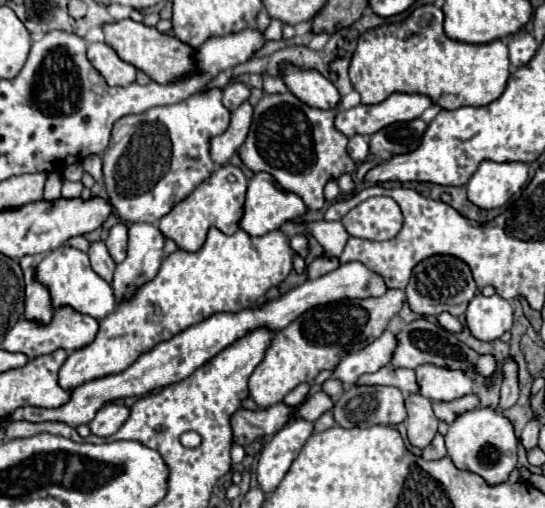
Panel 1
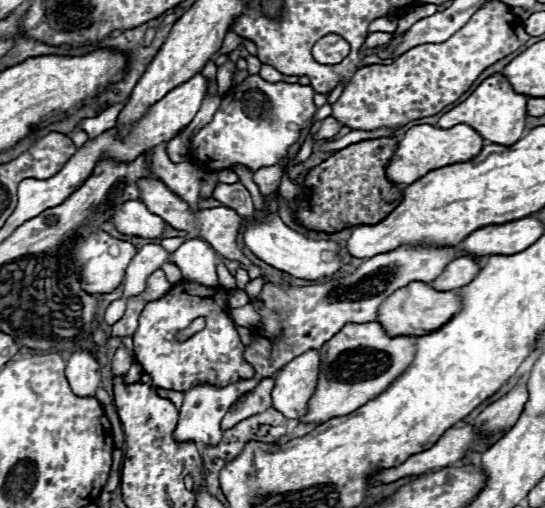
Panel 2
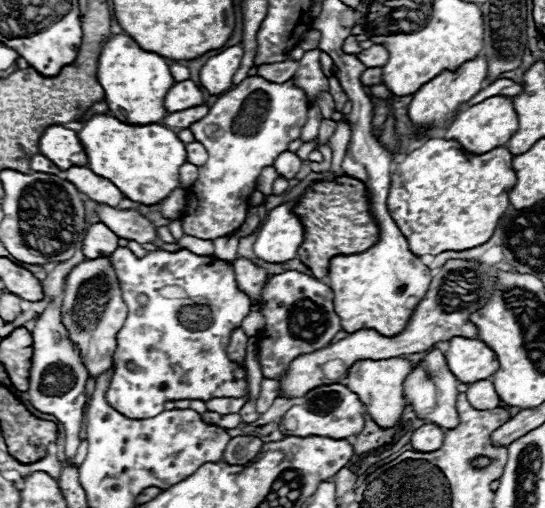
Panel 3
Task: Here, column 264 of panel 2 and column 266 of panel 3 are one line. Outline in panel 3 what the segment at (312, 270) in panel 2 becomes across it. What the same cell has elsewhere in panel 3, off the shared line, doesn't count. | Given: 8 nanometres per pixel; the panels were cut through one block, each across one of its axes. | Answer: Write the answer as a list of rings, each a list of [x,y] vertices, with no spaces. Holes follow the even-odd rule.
[[[292,202],[270,210],[264,226],[258,230],[254,254],[264,262],[288,262],[296,258],[296,250],[304,240],[300,220],[290,212]]]

